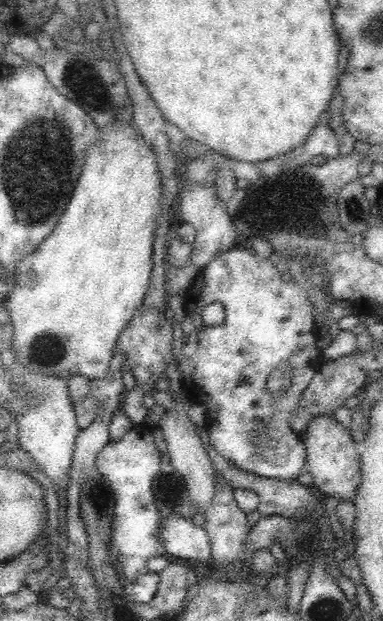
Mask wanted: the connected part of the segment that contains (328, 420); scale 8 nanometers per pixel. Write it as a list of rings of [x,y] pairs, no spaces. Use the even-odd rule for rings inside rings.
[[[331,416],[313,420],[303,436],[302,443],[306,448],[304,470],[311,473],[312,483],[323,494],[339,499],[353,499],[354,492],[361,482],[361,468],[360,455],[354,448],[355,441],[350,432],[339,425],[334,416]]]

